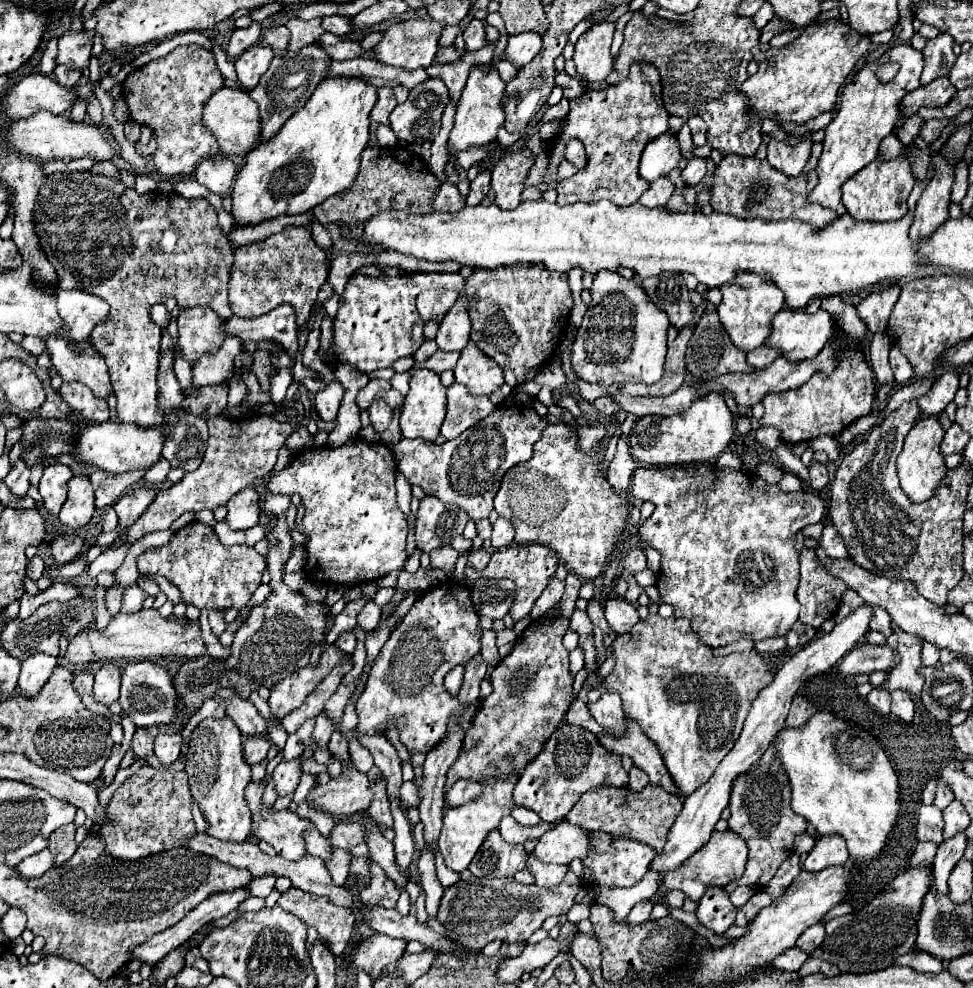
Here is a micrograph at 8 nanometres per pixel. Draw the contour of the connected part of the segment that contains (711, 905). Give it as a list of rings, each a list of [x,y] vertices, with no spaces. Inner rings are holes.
[[[713,886],[705,890],[695,914],[705,928],[713,930],[715,934],[725,934],[735,922],[737,908],[731,904],[729,894],[723,888]]]

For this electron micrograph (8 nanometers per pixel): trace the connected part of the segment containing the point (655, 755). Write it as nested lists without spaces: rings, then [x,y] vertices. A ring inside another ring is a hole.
[[[629,720],[629,728],[627,728],[625,736],[613,738],[613,736],[605,734],[605,736],[601,736],[599,742],[601,742],[601,746],[605,746],[607,750],[611,750],[619,756],[631,756],[635,766],[649,774],[651,784],[657,784],[657,786],[665,788],[665,792],[675,794],[681,800],[685,800],[685,796],[681,796],[679,788],[673,784],[669,770],[665,768],[665,762],[663,762],[659,748],[639,730],[637,722]]]

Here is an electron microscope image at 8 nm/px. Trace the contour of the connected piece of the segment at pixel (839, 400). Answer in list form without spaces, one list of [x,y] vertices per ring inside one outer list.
[[[841,346],[837,355],[837,372],[831,376],[811,376],[801,388],[787,390],[783,394],[769,394],[761,400],[765,414],[759,420],[761,426],[773,426],[781,432],[781,440],[787,444],[809,442],[821,434],[839,436],[851,422],[871,414],[875,404],[875,380],[873,370],[861,350]]]

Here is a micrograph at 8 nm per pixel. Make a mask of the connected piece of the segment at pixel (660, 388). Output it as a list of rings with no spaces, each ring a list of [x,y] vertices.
[[[689,324],[689,328],[683,328],[679,336],[669,344],[669,352],[667,352],[669,358],[665,360],[665,374],[659,382],[651,386],[625,384],[621,392],[631,394],[631,396],[669,396],[673,394],[685,382],[685,350],[693,334],[693,328],[695,324]]]

